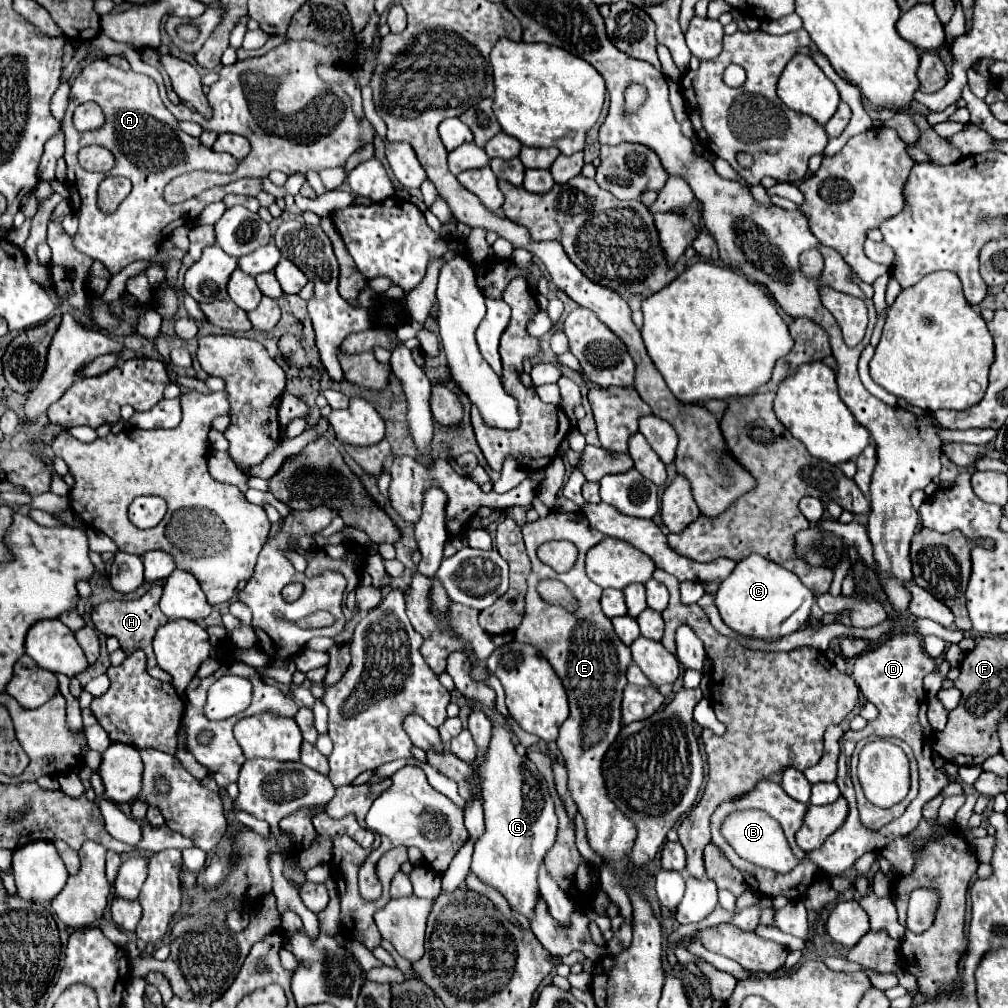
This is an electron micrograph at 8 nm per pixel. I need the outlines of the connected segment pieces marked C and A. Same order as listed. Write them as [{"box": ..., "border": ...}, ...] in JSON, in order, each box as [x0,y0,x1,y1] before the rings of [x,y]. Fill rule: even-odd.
[{"box":[715,554,813,640],"border":[[[759,554],[747,556],[745,560],[737,562],[731,576],[721,582],[715,594],[719,614],[729,628],[765,640],[775,640],[779,636],[791,634],[807,624],[813,600],[813,592],[803,586],[793,572]]]},{"box":[63,58,263,276],"border":[[[93,58],[73,80],[69,106],[63,116],[63,134],[65,134],[65,162],[67,162],[67,182],[69,182],[69,200],[75,216],[79,218],[79,230],[75,234],[75,248],[93,260],[101,260],[111,276],[119,274],[125,266],[137,260],[155,258],[163,240],[181,226],[195,222],[195,214],[201,216],[203,208],[211,202],[221,202],[227,194],[245,194],[257,196],[263,190],[263,182],[259,178],[245,178],[231,182],[227,186],[217,186],[205,190],[203,194],[187,200],[179,206],[169,206],[163,202],[163,188],[179,174],[189,174],[193,170],[209,170],[231,174],[237,170],[241,160],[233,158],[227,152],[215,152],[205,146],[199,138],[189,136],[179,128],[179,120],[165,108],[159,98],[157,84],[153,78],[123,72],[111,66],[105,58]],[[97,102],[105,114],[105,124],[101,128],[89,132],[77,132],[71,124],[71,116],[77,104]],[[83,146],[107,146],[107,150],[115,156],[115,166],[105,174],[93,174],[79,166],[77,150]],[[107,176],[125,176],[131,180],[133,190],[119,204],[113,214],[103,214],[97,208],[97,186]]]}]

